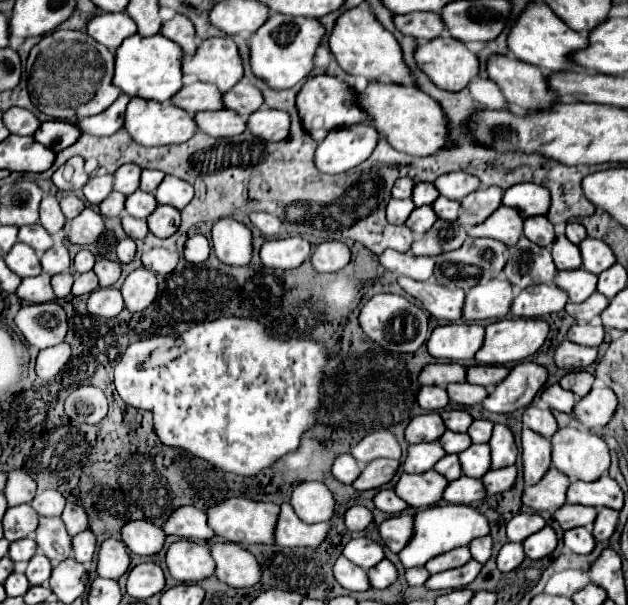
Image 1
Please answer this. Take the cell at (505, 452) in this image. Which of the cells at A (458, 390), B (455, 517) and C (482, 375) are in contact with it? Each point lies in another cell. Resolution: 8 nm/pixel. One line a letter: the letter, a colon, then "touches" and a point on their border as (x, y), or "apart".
A: apart
B: apart
C: apart

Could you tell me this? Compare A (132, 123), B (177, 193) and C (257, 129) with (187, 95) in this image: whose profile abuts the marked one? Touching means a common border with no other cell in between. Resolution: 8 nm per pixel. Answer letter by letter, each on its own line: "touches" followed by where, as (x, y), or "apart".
A: touches (180, 108)
B: apart
C: apart

